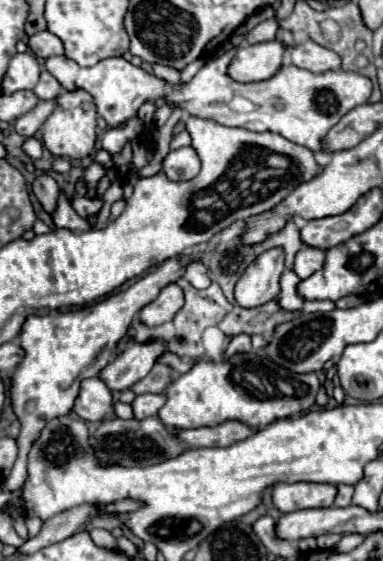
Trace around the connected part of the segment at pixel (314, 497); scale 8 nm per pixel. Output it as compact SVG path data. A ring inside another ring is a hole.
M277 483L273 487L273 505L281 513L309 507L331 507L337 487L329 483Z

